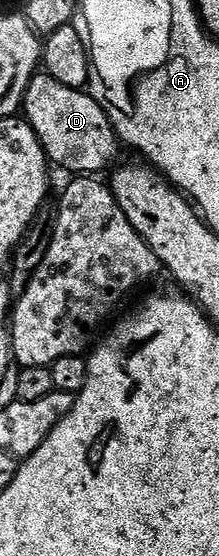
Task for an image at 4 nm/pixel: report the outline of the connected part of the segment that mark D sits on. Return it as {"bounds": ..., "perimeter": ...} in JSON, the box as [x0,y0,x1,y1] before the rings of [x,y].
{"bounds":[22,72,121,176],"perimeter":[[[45,72],[36,73],[23,98],[22,113],[39,137],[52,167],[60,166],[71,176],[99,176],[102,170],[110,171],[116,165],[115,157],[121,151],[119,136],[101,104],[97,104],[86,89],[74,90],[53,80]]]}

